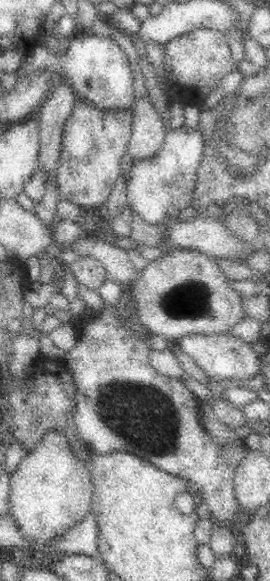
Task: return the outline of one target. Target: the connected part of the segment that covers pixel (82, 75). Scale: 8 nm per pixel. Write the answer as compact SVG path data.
M80 32L72 37L65 52L52 55L45 47L36 46L23 60L24 76L41 68L54 69L65 76L76 98L84 98L101 109L121 109L133 105L133 72L126 51L110 35Z

